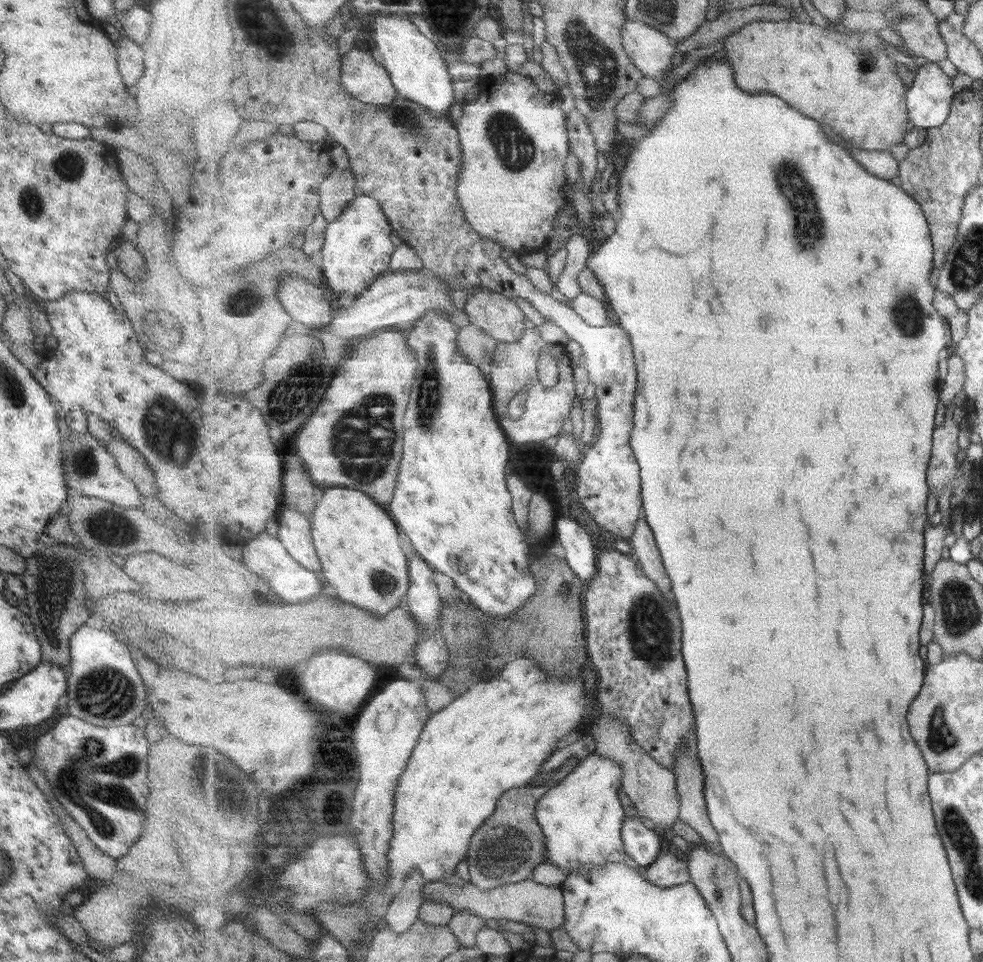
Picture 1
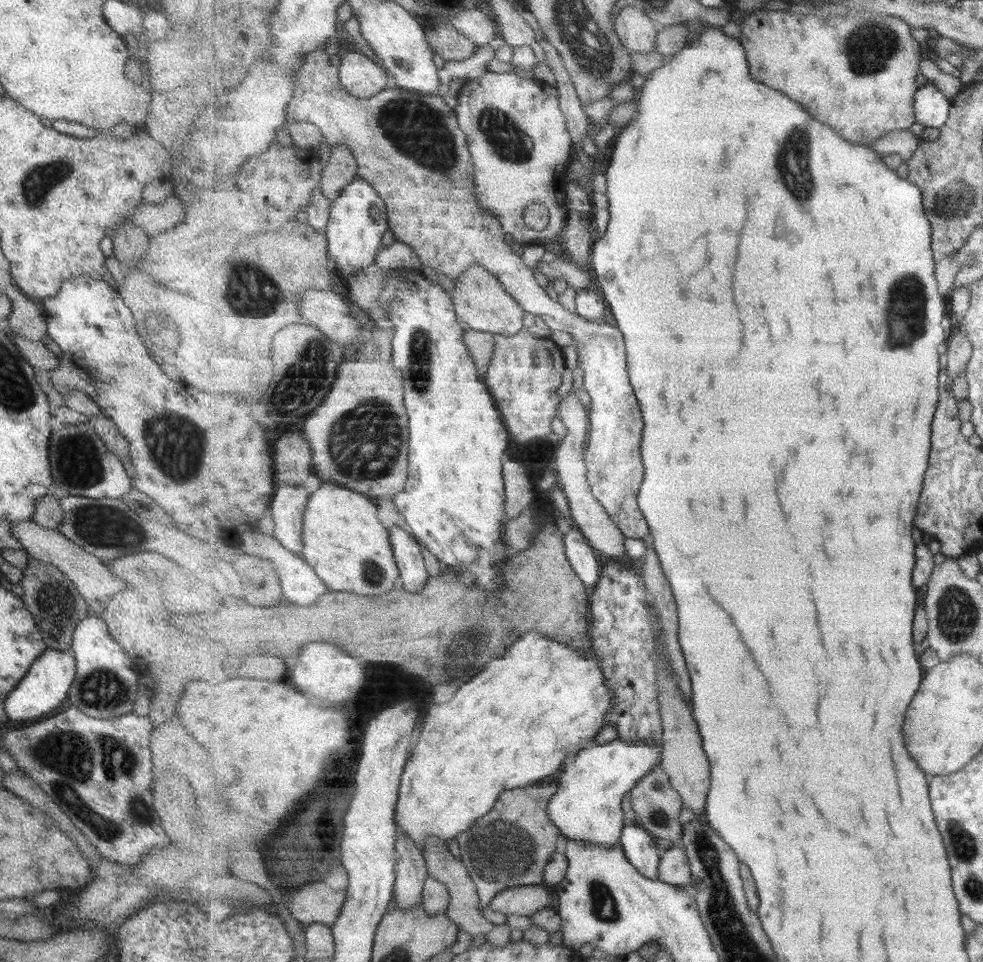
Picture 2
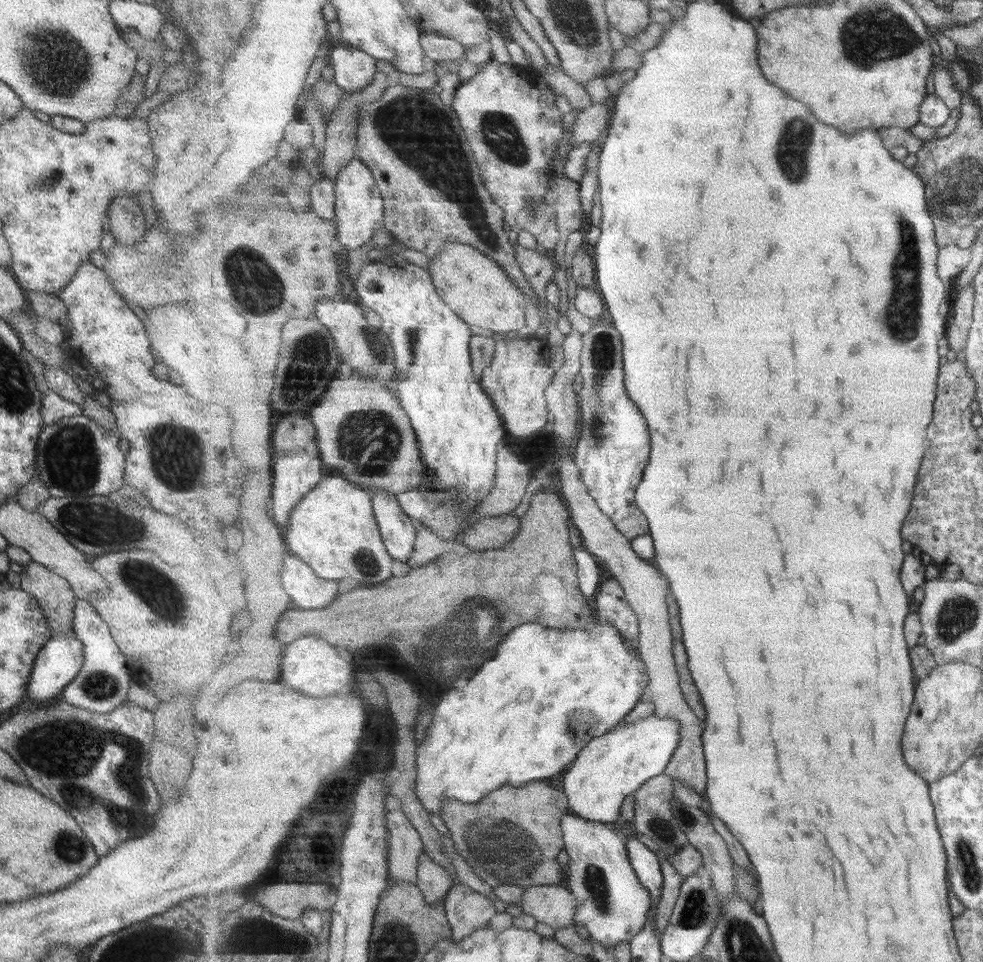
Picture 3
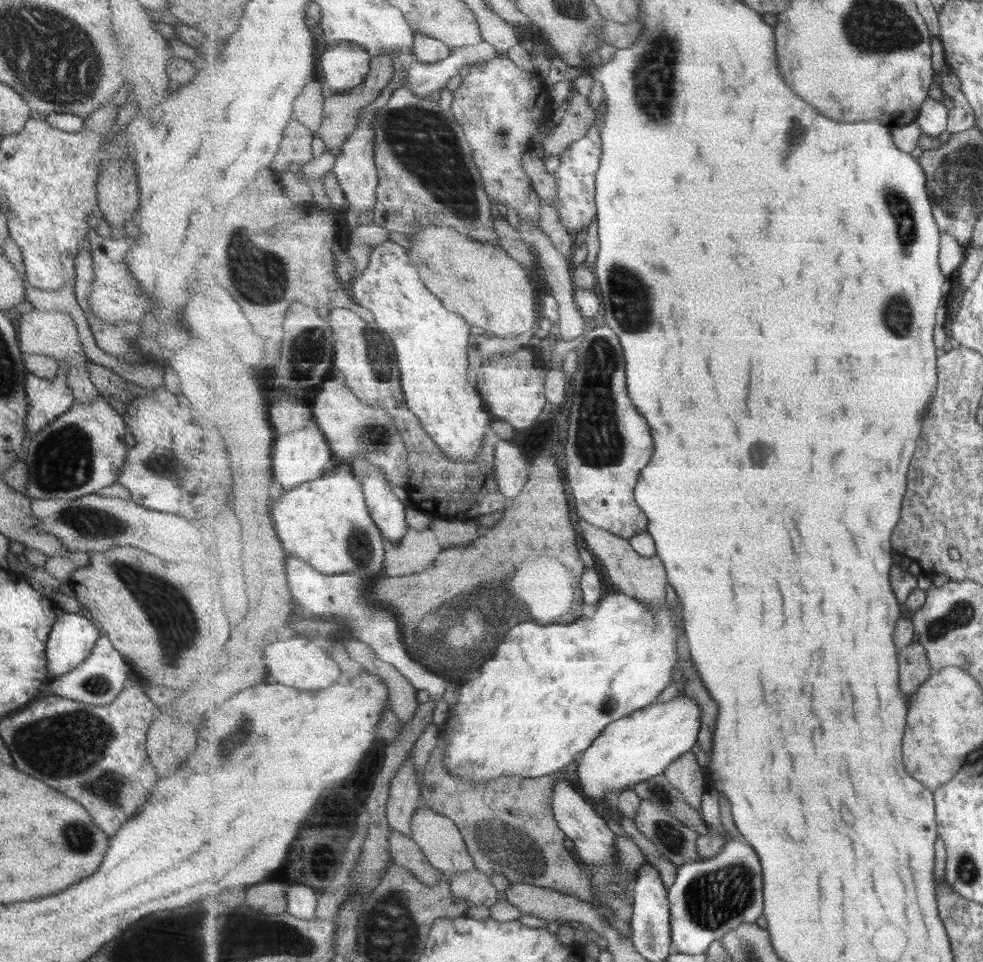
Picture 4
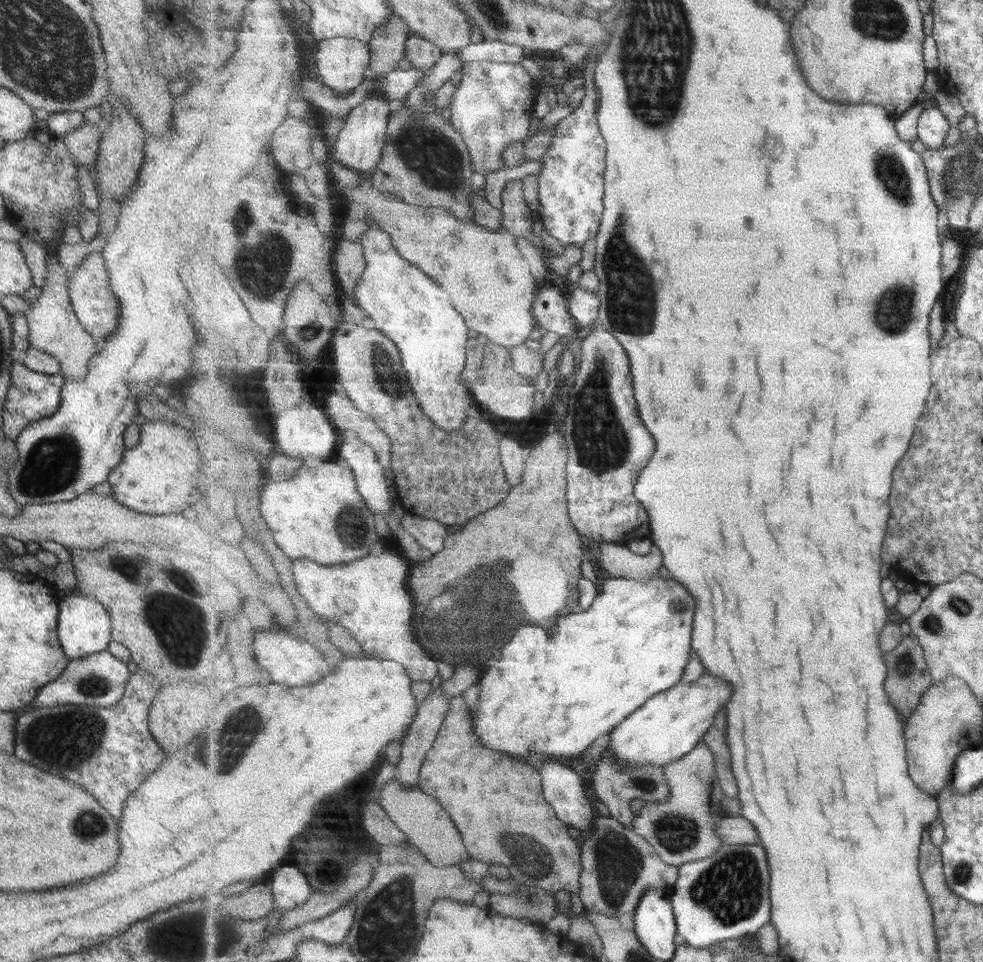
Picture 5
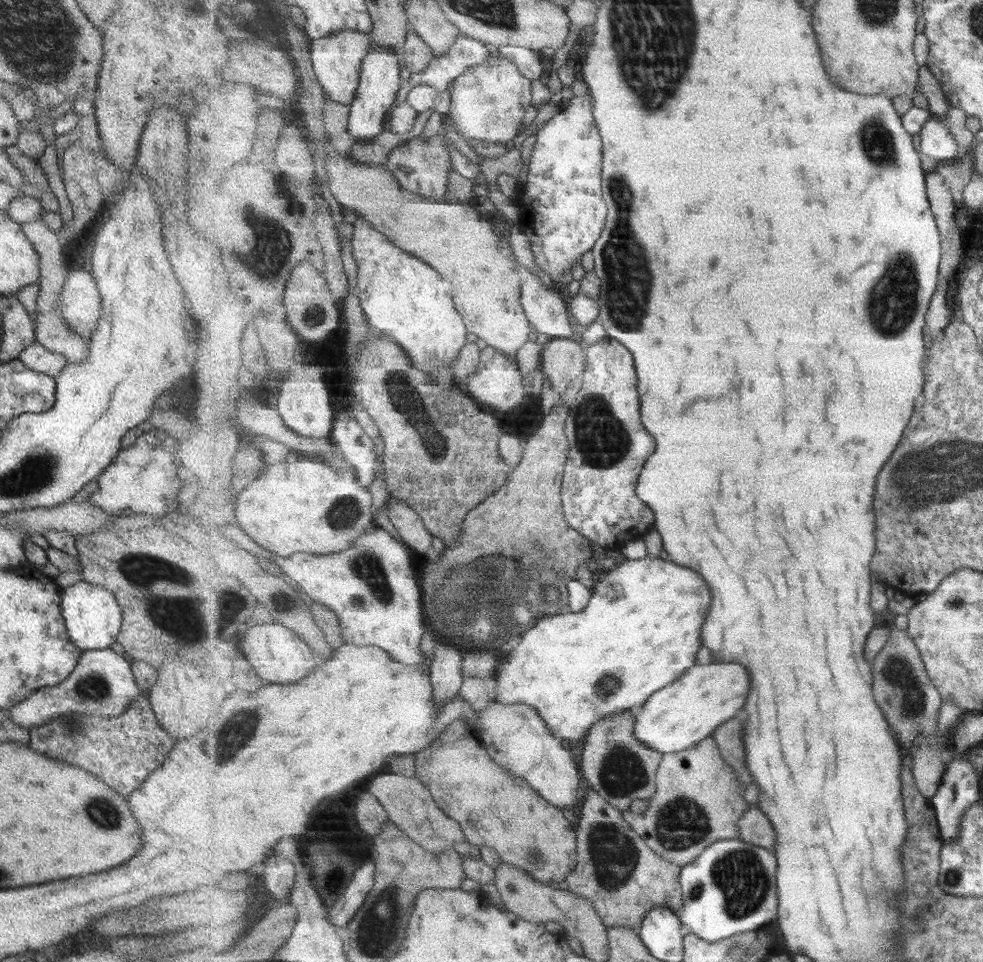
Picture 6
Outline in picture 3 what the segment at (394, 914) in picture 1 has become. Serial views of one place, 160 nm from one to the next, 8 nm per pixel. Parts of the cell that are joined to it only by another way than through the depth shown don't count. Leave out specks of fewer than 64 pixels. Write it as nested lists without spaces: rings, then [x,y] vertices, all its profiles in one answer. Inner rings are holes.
[[[404,810],[387,811],[385,826],[389,830],[388,868],[393,880],[418,882],[418,864],[424,853],[424,842],[420,833],[409,821]]]

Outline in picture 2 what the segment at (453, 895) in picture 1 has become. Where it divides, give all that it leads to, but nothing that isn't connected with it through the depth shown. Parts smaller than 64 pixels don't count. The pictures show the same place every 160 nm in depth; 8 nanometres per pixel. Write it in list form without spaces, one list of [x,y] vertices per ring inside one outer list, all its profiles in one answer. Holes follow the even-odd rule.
[[[521,885],[502,890],[491,901],[490,906],[503,914],[535,916],[553,904],[551,892],[541,885]]]

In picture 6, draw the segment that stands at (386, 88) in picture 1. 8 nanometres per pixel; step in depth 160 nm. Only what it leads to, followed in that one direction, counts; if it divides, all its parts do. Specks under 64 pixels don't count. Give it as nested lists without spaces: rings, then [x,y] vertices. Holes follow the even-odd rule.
[[[342,29],[340,33],[311,40],[314,71],[327,97],[351,106],[356,100],[364,58],[368,56],[372,44],[371,34],[359,32],[358,29]]]

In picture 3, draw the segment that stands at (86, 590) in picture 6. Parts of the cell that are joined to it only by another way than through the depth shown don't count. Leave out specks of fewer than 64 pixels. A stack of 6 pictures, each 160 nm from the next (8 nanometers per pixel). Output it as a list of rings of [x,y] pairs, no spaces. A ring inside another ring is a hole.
[[[72,629],[67,634],[56,634],[51,636],[49,642],[39,650],[39,654],[35,656],[31,674],[29,674],[29,684],[27,684],[27,692],[24,694],[27,700],[45,706],[49,702],[56,700],[63,691],[63,688],[75,678],[78,670],[83,662],[81,643],[74,637]]]

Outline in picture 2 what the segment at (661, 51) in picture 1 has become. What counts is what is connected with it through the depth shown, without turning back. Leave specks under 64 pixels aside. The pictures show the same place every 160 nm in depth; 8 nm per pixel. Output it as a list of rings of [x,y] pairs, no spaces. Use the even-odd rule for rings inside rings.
[[[629,5],[615,18],[616,31],[621,42],[631,52],[655,52],[659,26],[644,11]]]

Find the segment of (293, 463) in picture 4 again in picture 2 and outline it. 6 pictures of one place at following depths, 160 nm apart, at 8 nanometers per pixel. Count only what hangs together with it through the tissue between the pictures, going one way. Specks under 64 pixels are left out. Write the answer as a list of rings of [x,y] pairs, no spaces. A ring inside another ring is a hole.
[[[278,479],[275,484],[275,496],[269,508],[275,522],[273,535],[287,550],[303,556],[304,514],[312,494],[303,484],[287,484]]]

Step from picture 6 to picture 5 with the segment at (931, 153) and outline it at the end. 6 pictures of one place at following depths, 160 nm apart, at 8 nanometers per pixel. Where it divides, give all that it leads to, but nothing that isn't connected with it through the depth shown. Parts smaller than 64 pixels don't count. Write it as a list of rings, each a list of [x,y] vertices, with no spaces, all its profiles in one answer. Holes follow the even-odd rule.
[[[937,106],[925,109],[918,122],[918,138],[929,149],[940,149],[951,130],[945,113]]]

